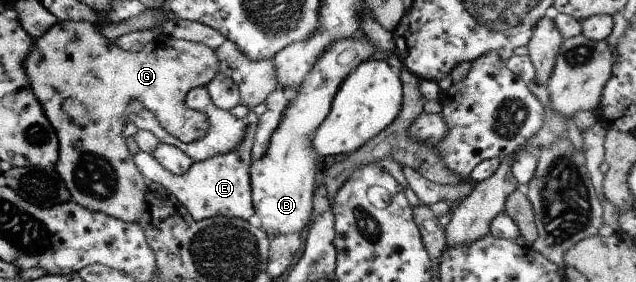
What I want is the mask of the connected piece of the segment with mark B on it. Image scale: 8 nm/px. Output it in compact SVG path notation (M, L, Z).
M363 35L358 38L335 40L311 66L300 84L298 94L286 105L279 125L270 137L265 155L250 163L249 175L252 187L254 213L262 223L262 229L270 237L291 232L301 233L312 220L313 194L320 182L320 159L314 150L314 131L331 111L335 94L345 78L378 50Z

